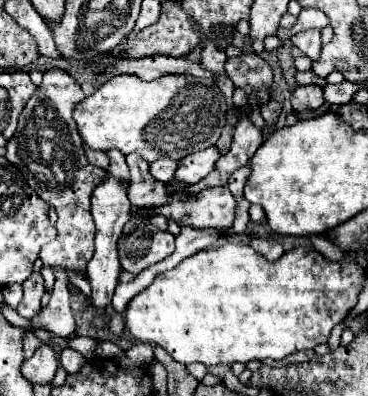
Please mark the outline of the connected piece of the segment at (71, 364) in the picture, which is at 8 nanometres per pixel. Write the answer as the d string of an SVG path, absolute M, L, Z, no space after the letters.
M64 348L64 350L62 350L62 358L60 358L60 362L62 362L62 366L66 368L66 372L72 374L72 372L78 372L78 370L82 368L82 364L84 364L84 356L82 356L80 352L72 350L72 348Z

